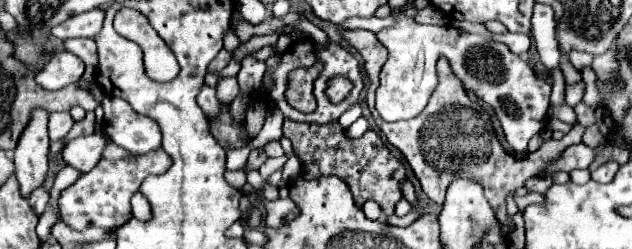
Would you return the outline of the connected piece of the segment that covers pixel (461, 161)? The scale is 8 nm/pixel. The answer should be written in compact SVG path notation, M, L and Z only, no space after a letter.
M368 30L342 32L342 38L362 56L364 70L370 78L368 108L374 116L378 130L382 130L386 134L388 142L392 146L396 146L406 156L408 164L412 166L414 174L418 176L418 180L422 184L422 190L436 204L444 202L446 188L454 180L458 180L458 178L476 180L482 184L484 196L498 210L500 224L508 224L508 220L506 220L508 218L506 216L506 196L510 192L518 190L520 186L524 186L524 180L538 176L538 174L544 174L544 164L548 164L548 160L556 158L564 148L582 140L584 128L576 126L562 140L546 140L538 150L528 152L524 158L508 154L494 134L494 128L490 122L492 116L490 116L488 106L482 100L474 100L468 96L468 92L464 92L460 80L456 80L446 58L438 60L438 80L440 82L438 82L438 88L434 90L434 94L430 96L428 106L422 110L422 114L418 114L412 120L384 122L374 108L374 90L378 88L378 72L387 61L388 51Z

